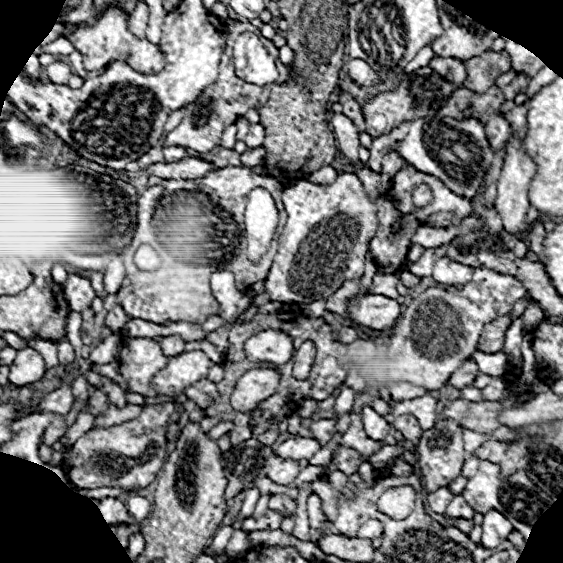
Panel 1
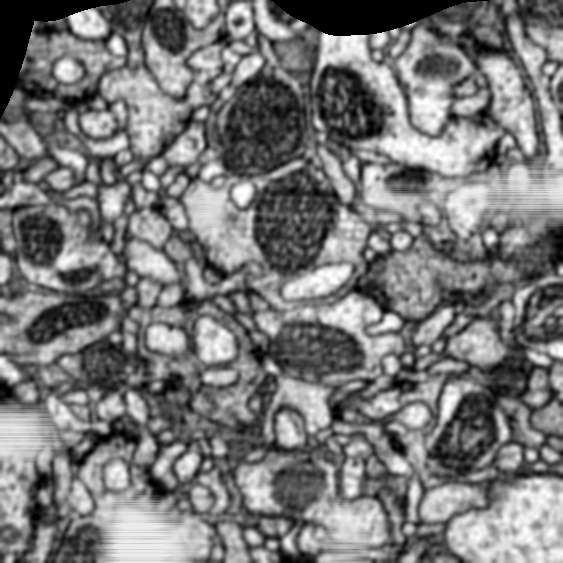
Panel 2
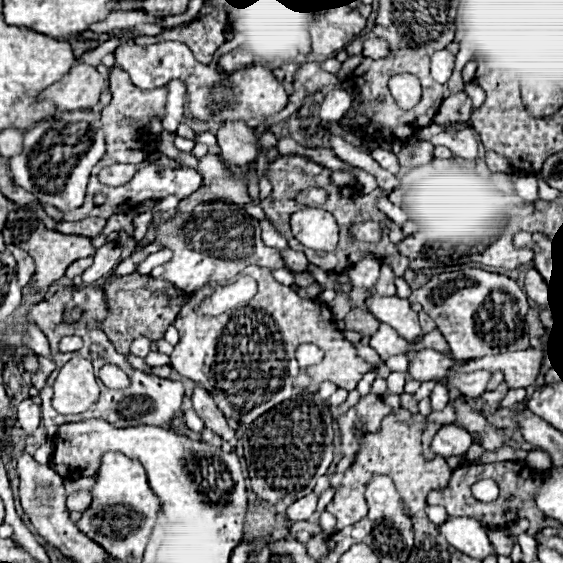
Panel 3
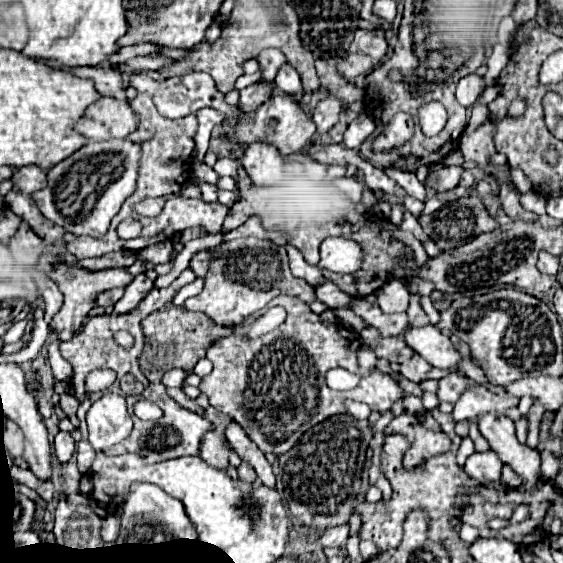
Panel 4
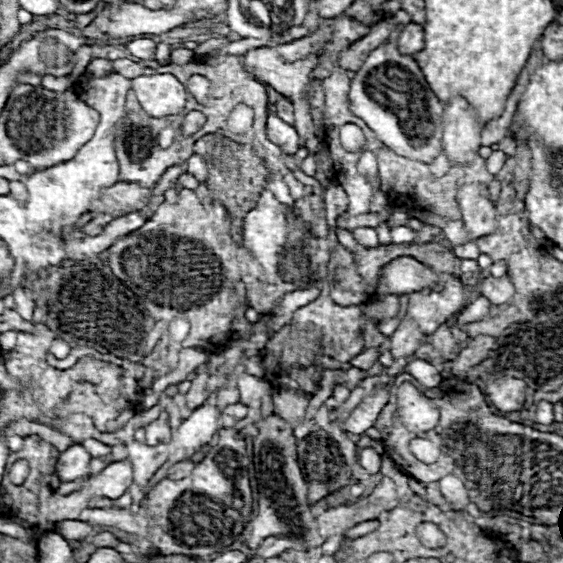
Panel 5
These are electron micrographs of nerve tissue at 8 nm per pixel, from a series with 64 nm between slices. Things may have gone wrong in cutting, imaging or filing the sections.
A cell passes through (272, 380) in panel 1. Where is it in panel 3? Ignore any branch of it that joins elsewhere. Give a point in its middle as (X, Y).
(371, 232)

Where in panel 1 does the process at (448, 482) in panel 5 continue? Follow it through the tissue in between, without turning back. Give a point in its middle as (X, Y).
(370, 530)

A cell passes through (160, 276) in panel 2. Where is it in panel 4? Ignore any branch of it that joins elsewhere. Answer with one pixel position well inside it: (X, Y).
(427, 341)

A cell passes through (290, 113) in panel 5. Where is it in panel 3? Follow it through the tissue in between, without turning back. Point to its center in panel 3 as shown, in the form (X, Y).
(79, 267)

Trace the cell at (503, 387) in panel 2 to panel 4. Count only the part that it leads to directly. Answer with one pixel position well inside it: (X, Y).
(81, 288)

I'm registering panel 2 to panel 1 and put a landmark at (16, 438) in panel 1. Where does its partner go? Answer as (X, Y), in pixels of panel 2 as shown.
(28, 147)

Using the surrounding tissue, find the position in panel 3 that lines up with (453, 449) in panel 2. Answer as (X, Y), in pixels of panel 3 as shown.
(70, 144)

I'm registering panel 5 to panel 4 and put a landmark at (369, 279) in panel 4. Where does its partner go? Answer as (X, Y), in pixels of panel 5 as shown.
(275, 369)

